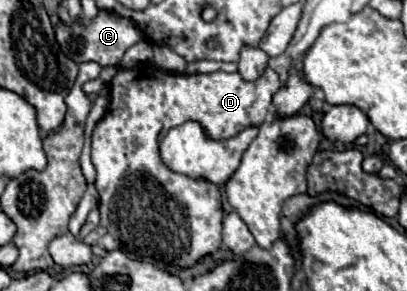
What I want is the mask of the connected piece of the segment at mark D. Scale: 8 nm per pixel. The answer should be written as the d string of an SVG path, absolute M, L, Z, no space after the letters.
M139 64L134 69L120 67L110 81L110 105L92 133L92 163L96 167L96 189L100 193L100 225L86 235L88 245L98 245L106 251L120 249L128 257L150 257L160 263L188 267L202 255L212 253L222 243L222 203L220 187L206 179L190 179L174 173L160 159L160 141L170 127L184 121L198 121L204 125L208 137L226 139L234 137L248 125L264 123L272 95L280 89L278 73L270 67L256 81L242 79L240 73L174 74L160 71L149 64Z

